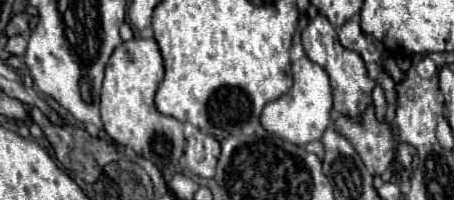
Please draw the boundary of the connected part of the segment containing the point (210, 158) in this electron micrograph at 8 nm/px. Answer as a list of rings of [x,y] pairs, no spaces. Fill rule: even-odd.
[[[198,131],[196,135],[192,135],[188,139],[184,155],[186,155],[188,169],[194,175],[210,179],[210,177],[214,177],[214,171],[216,171],[220,145],[212,135],[206,135],[206,133]]]

